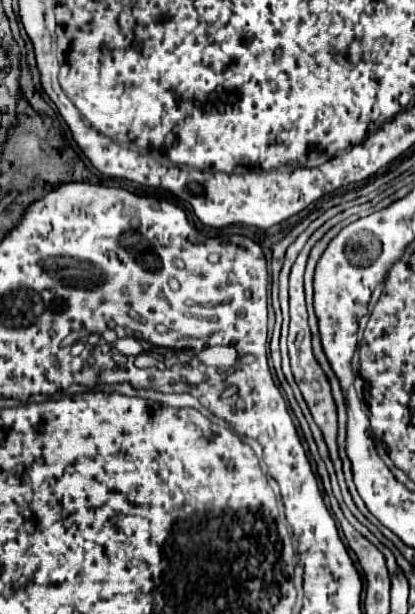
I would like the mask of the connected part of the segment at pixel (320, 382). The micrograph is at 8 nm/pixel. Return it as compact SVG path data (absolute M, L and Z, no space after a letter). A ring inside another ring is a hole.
M331 219L327 225L319 227L311 237L309 241L305 243L305 247L301 249L299 257L295 259L293 267L291 267L291 275L289 275L289 313L291 313L291 323L289 323L289 337L287 337L287 345L289 345L289 357L291 357L291 369L293 369L293 375L295 375L295 381L303 393L303 399L315 419L315 423L319 425L323 437L325 437L325 443L329 443L329 453L333 453L337 449L337 409L335 409L335 403L333 403L333 397L331 397L331 387L329 387L329 381L323 373L323 369L319 367L319 363L315 361L313 357L313 351L311 351L311 331L309 331L309 325L307 325L307 309L305 309L305 295L303 295L303 271L305 271L305 263L307 263L307 257L309 257L309 251L311 247L331 229L331 225L335 225L339 219Z

